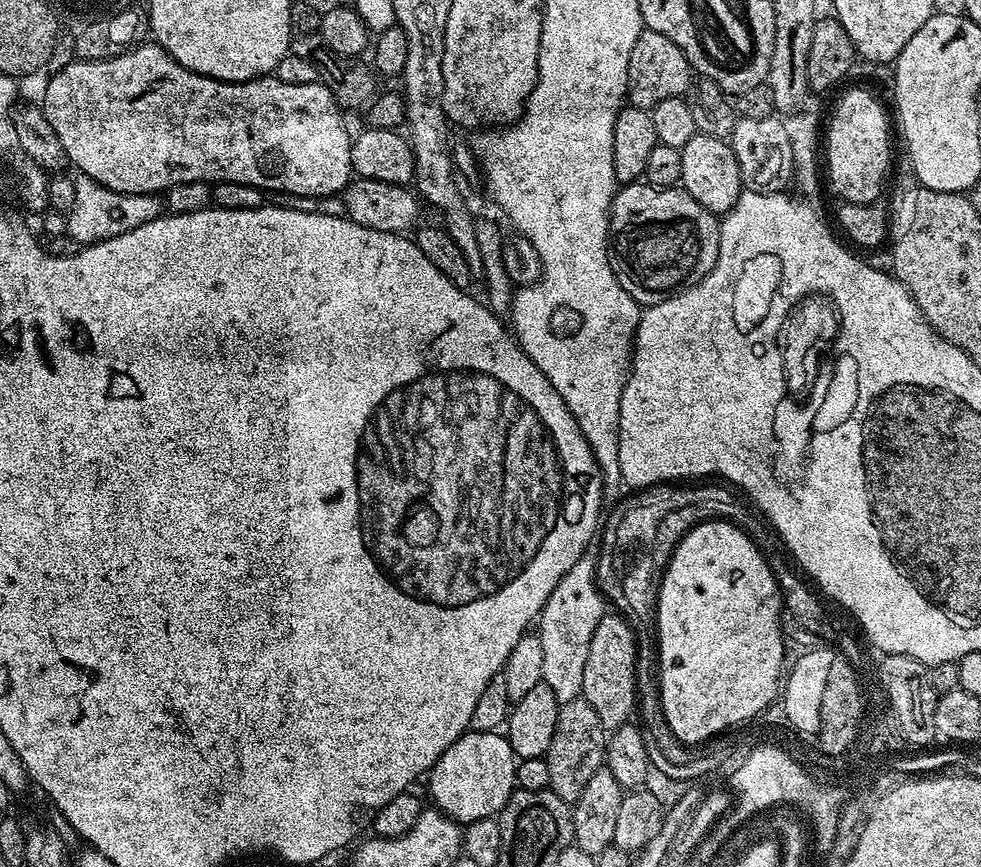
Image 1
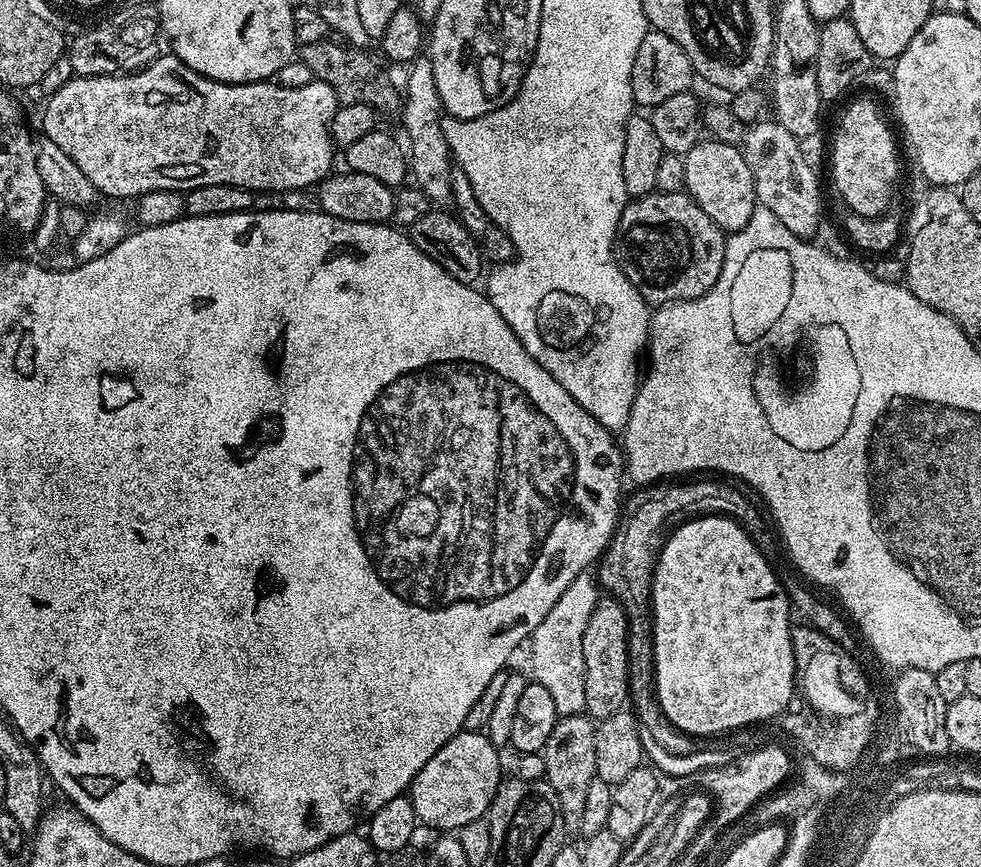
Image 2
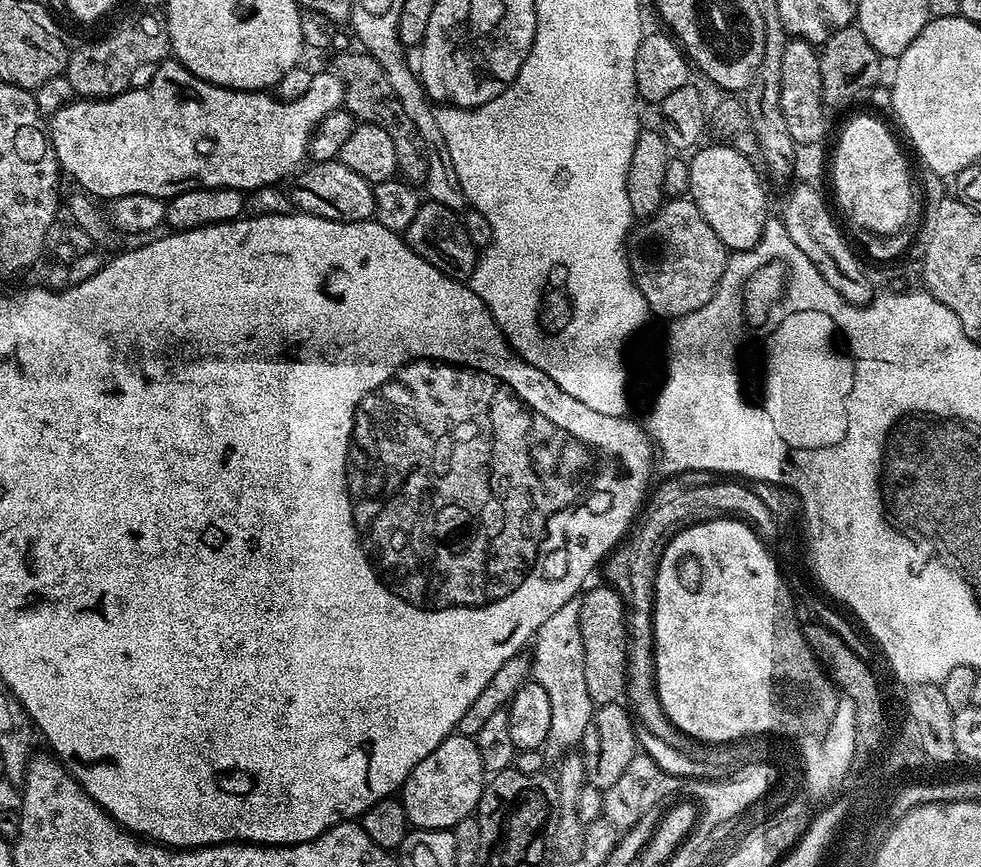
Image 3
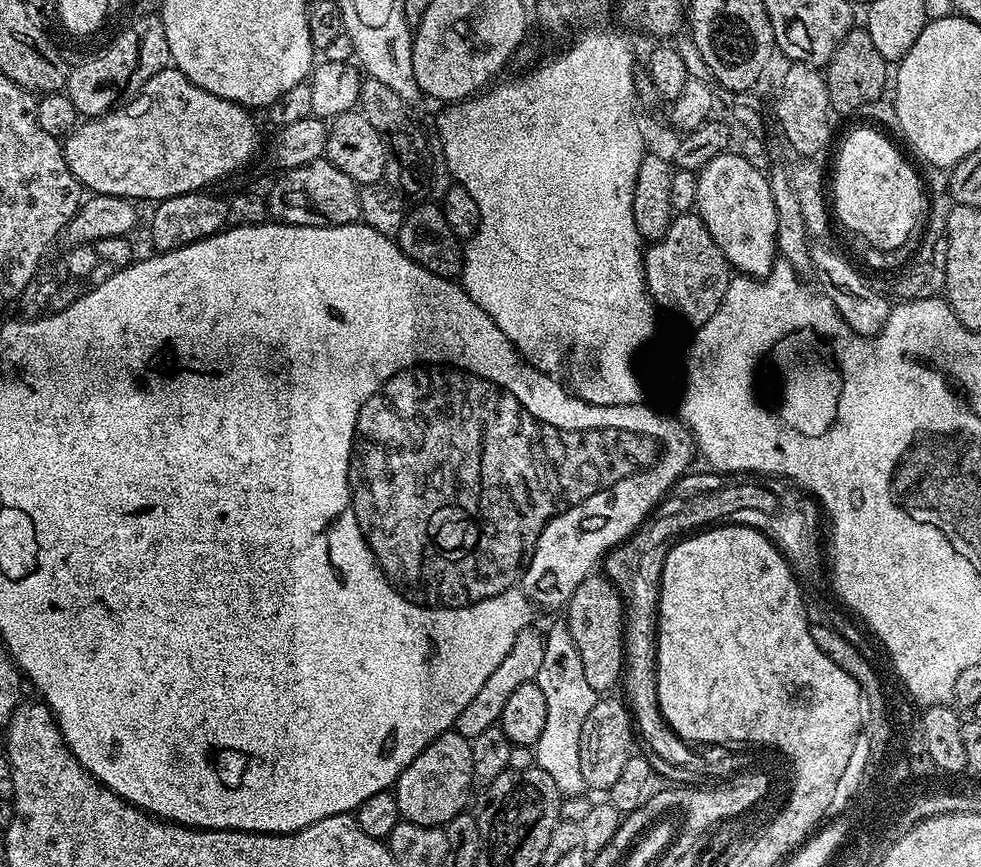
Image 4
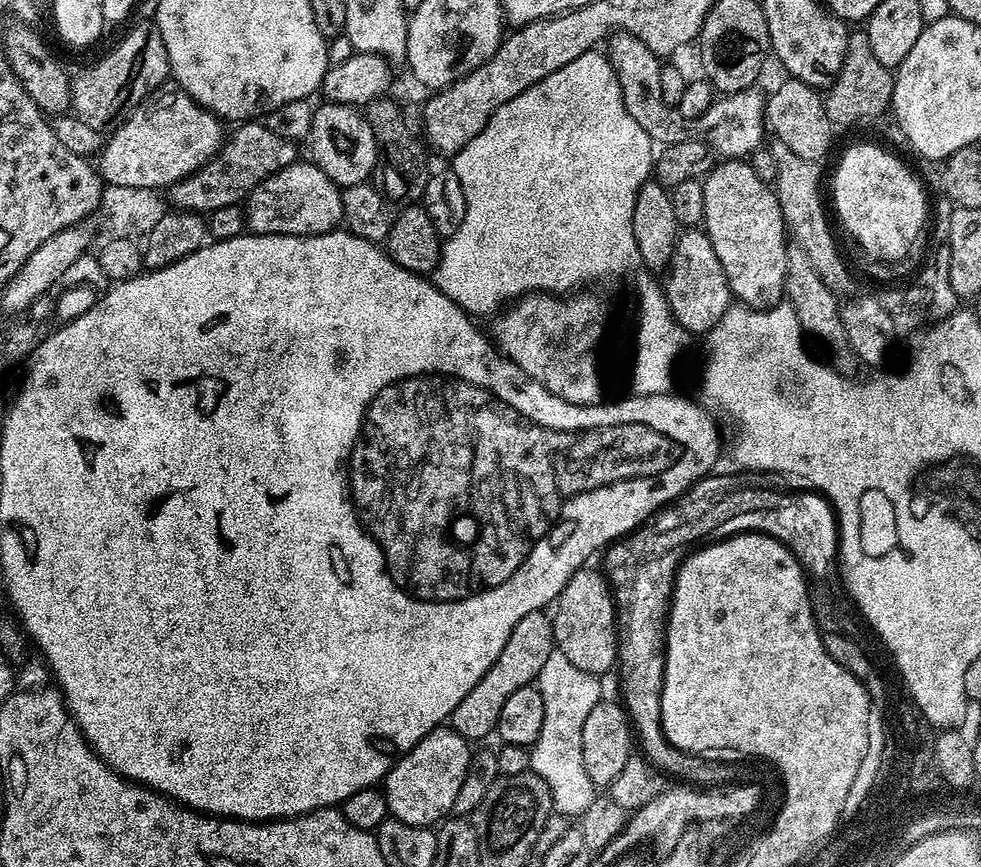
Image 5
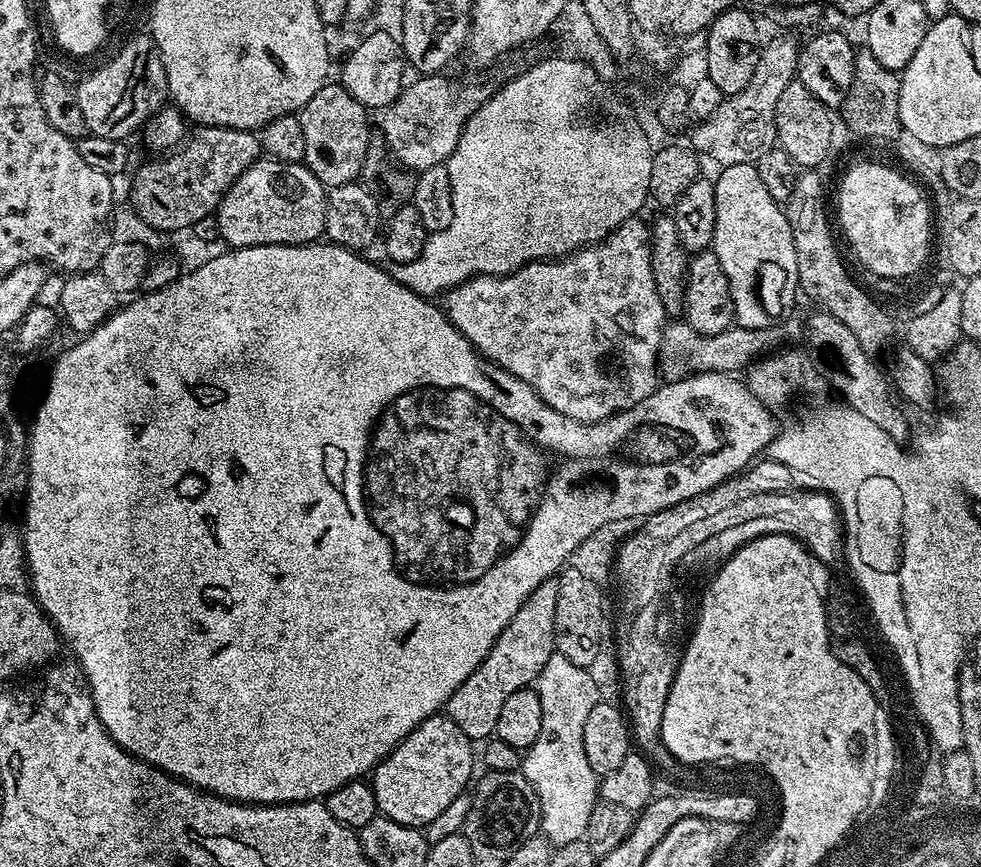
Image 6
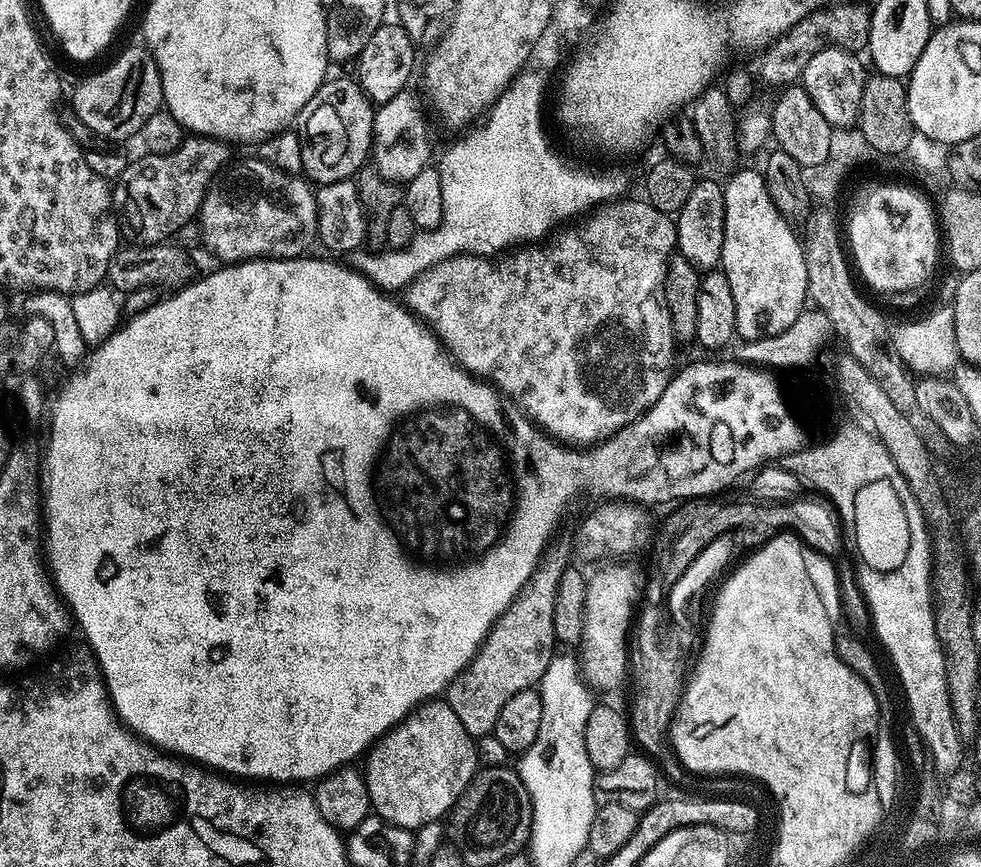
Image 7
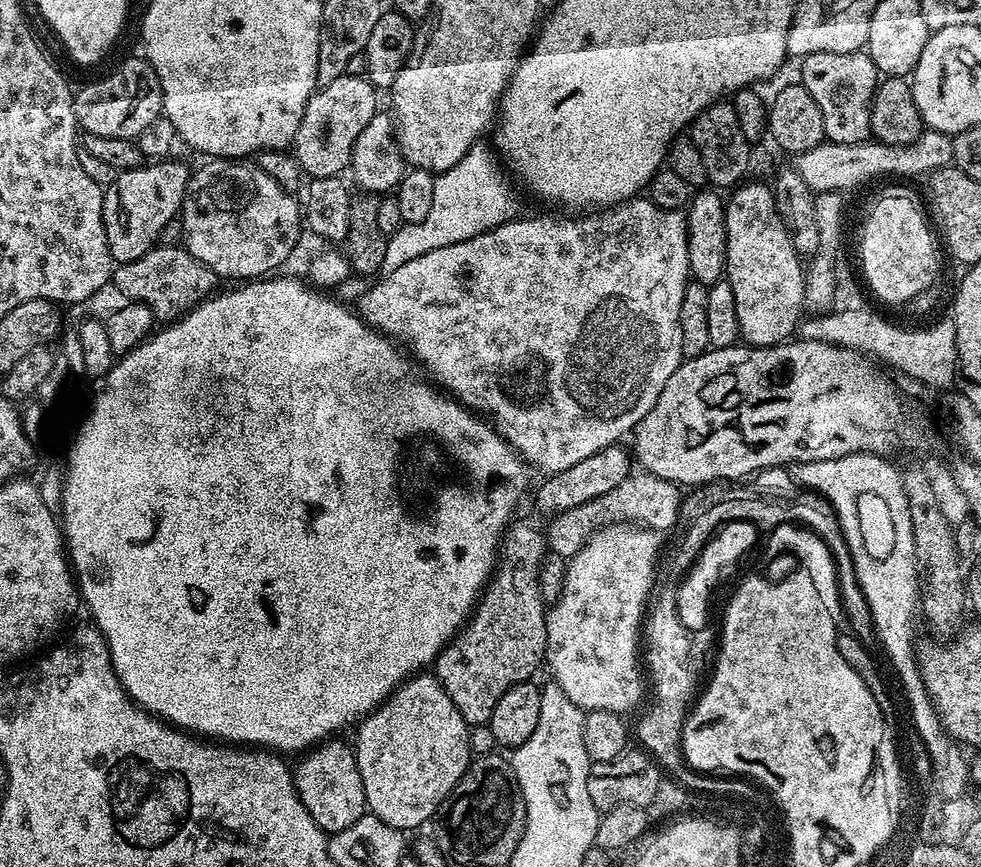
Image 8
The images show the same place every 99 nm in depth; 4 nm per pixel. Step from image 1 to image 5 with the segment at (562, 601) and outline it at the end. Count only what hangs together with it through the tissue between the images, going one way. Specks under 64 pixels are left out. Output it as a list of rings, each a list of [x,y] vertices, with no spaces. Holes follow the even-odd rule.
[[[553,650],[538,677],[538,687],[542,702],[546,706],[546,718],[542,718],[542,734],[538,734],[535,744],[531,745],[531,771],[542,777],[552,795],[555,811],[578,818],[590,806],[594,795],[594,785],[582,766],[582,726],[586,723],[590,710],[600,703],[601,681],[578,670],[566,654]]]

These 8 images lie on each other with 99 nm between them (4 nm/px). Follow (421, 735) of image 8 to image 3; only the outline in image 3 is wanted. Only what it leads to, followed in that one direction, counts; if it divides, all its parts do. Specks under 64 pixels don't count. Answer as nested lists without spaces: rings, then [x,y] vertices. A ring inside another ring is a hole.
[[[459,734],[447,736],[429,756],[422,758],[422,762],[414,766],[404,782],[402,799],[409,825],[413,829],[455,828],[458,822],[475,813],[485,783],[482,754],[478,754],[475,739]]]

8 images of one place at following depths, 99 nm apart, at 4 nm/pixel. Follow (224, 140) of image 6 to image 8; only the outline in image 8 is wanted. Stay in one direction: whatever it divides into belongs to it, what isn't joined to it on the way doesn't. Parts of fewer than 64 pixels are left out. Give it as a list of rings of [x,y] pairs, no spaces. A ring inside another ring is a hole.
[[[172,158],[144,162],[139,168],[121,171],[114,182],[104,188],[102,218],[106,242],[117,265],[134,262],[157,247],[166,224],[178,216],[188,193],[190,168],[175,164]]]

